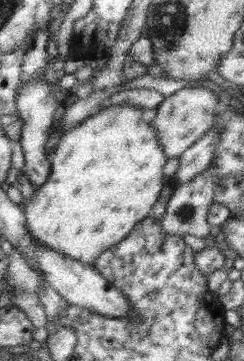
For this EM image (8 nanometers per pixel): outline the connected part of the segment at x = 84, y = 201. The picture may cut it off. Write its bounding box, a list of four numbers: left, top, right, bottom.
[22,103,168,264]

